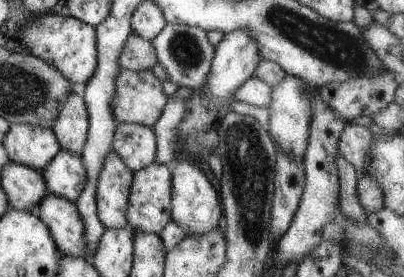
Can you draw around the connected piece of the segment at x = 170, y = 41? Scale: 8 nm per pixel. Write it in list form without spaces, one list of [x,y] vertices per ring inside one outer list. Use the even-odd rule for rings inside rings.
[[[167,22],[164,29],[151,41],[157,61],[166,69],[167,79],[179,85],[179,88],[195,90],[201,88],[206,81],[215,54],[215,47],[208,42],[206,33],[198,26]]]

